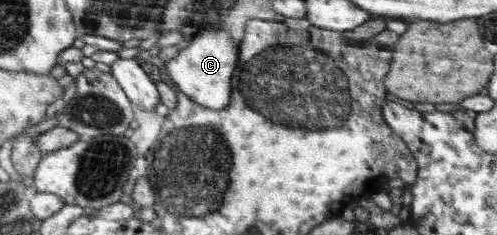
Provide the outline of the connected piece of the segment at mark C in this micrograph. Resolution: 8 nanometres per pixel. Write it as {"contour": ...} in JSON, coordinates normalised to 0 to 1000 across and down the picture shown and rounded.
{"contour":[[[416,128],[416,136],[404,136],[396,153],[384,153],[384,179],[376,200],[362,213],[352,247],[336,260],[332,289],[352,366],[382,426],[425,468],[447,468],[461,447],[461,426],[465,426],[469,400],[469,357],[465,349],[469,345],[471,311],[477,306],[483,226],[481,187],[465,157],[465,145],[449,128]]]}

